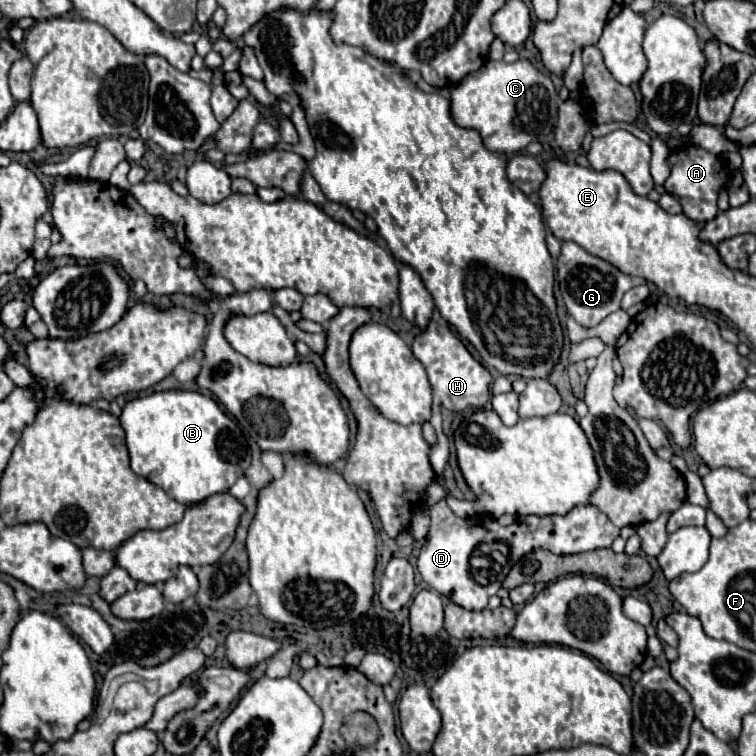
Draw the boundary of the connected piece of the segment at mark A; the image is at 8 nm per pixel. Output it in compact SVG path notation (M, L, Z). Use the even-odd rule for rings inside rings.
M689 143L687 147L671 153L669 161L671 161L671 175L665 181L665 191L679 199L683 213L697 225L711 221L719 211L717 209L717 193L721 187L727 185L727 171L723 167L721 159L717 155L701 149L699 145Z

